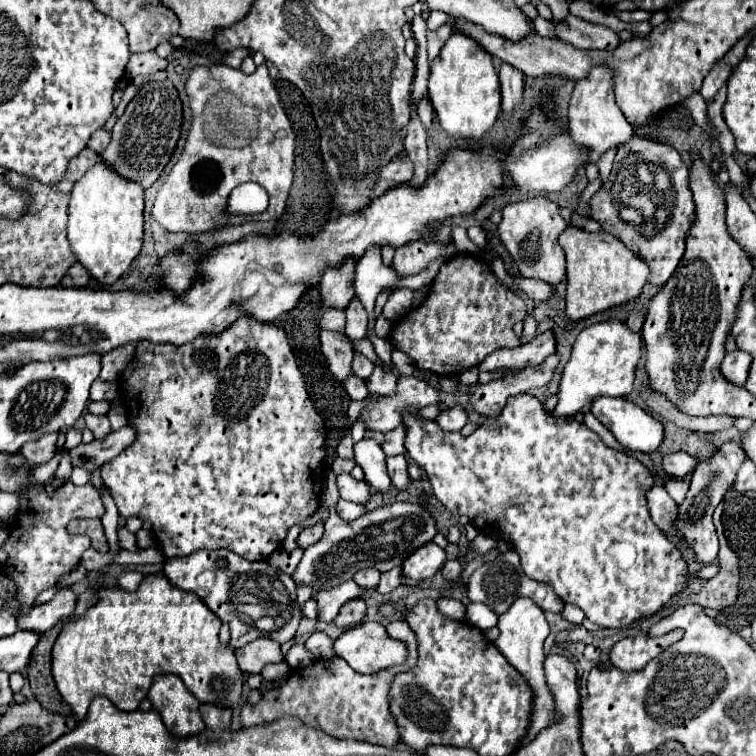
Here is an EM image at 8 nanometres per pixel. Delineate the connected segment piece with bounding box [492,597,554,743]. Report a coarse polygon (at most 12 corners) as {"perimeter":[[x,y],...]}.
{"perimeter":[[530,599],[498,619],[492,643],[536,691],[532,729],[552,721],[542,643],[548,623]]}

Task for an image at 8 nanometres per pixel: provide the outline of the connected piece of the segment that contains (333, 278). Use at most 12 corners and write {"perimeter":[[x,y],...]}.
{"perimeter":[[356,259],[328,267],[320,281],[326,307],[344,309],[354,297]]}

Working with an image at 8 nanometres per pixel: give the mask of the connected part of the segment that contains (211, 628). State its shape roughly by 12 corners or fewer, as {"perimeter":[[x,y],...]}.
{"perimeter":[[146,575],[54,643],[80,721],[96,697],[138,709],[178,675],[240,705],[244,673],[196,593]]}

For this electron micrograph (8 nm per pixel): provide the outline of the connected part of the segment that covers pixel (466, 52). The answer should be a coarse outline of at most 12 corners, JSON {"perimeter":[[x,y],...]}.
{"perimeter":[[452,33],[430,63],[442,129],[478,141],[500,113],[492,57]]}

